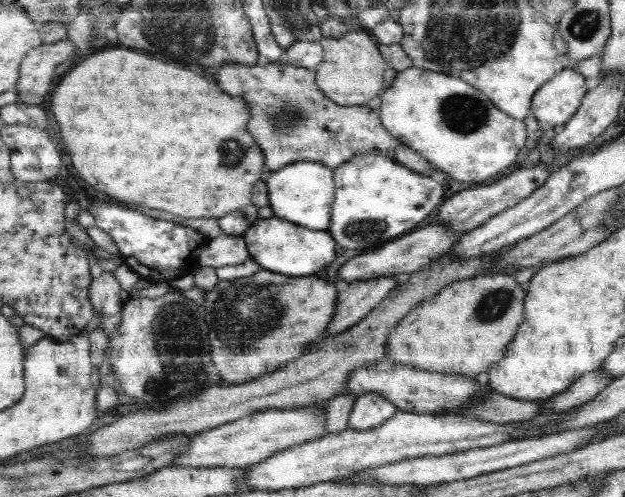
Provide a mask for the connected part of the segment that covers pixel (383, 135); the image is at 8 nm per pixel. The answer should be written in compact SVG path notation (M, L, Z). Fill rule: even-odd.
M233 63L217 71L221 89L241 97L251 111L249 131L265 154L265 167L277 171L290 163L321 159L334 170L339 163L356 154L375 151L419 175L429 175L435 166L407 145L400 143L383 127L379 114L367 105L341 106L333 103L316 84L316 70L295 67L290 63L243 65Z

